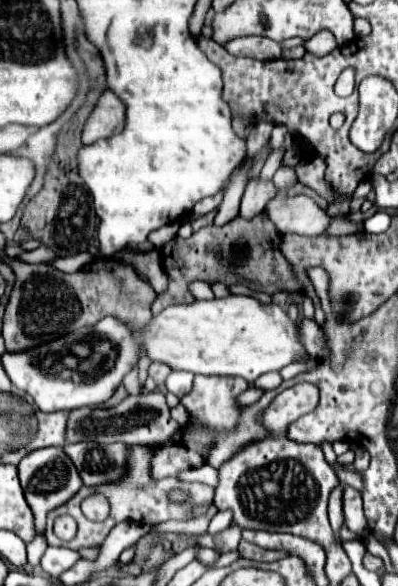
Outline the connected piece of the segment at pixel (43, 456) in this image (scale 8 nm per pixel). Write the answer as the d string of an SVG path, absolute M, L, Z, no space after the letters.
M45 448L45 450L33 450L33 454L27 454L19 466L19 480L27 498L27 504L33 510L35 516L35 530L39 536L45 536L45 516L55 510L57 506L63 506L77 494L77 490L83 486L81 476L77 474L77 468L73 466L71 458L63 452L63 448Z

